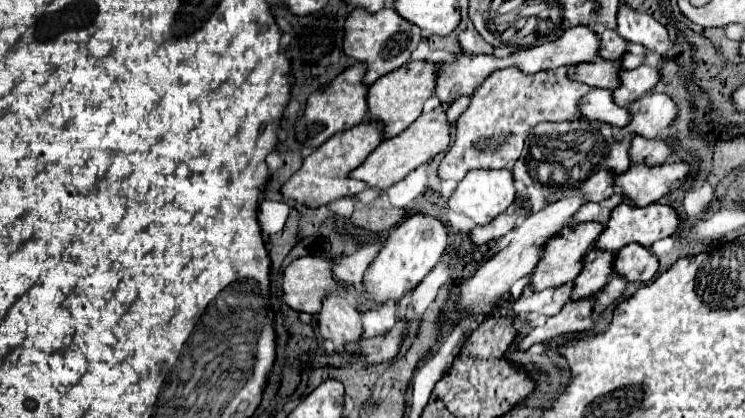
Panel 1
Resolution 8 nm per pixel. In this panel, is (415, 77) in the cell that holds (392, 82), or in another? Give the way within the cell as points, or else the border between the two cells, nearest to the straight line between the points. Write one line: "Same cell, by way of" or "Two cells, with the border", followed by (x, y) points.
Same cell, by way of (404, 81)

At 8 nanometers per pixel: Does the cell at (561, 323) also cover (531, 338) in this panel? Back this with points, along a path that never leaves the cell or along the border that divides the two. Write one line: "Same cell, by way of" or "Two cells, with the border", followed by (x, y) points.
Same cell, by way of (546, 331)

